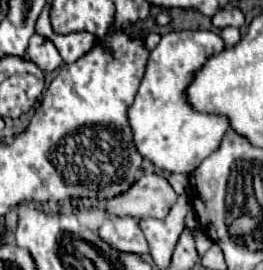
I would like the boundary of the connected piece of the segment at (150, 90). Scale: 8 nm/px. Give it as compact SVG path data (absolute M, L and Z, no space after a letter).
M182 30L168 32L160 38L158 46L150 50L146 72L134 104L128 110L128 122L134 134L134 146L144 160L150 160L164 172L182 172L198 168L218 146L228 130L224 116L200 114L186 102L186 86L192 82L192 74L202 68L210 54L224 50L224 42L212 30Z

